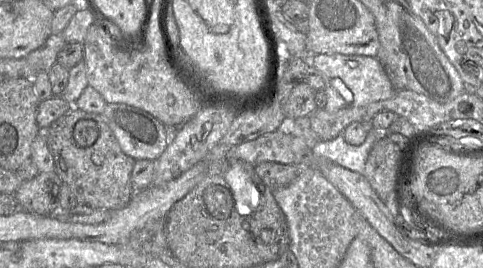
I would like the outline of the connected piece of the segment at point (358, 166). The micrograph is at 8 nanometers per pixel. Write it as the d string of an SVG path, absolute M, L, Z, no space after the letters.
M369 127L364 143L359 146L347 143L340 134L332 140L317 142L312 151L317 157L324 157L352 172L363 174L368 155L380 139L381 132Z

